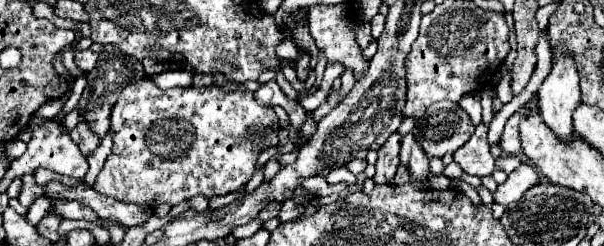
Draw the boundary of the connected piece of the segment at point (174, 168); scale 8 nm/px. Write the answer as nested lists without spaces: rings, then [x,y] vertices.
[[[150,79],[130,83],[120,93],[110,115],[112,133],[112,155],[106,159],[94,189],[122,203],[134,203],[142,207],[158,207],[162,203],[178,205],[184,199],[204,195],[212,199],[226,195],[246,185],[256,171],[256,161],[262,151],[256,151],[252,143],[244,143],[248,131],[260,131],[260,127],[280,127],[272,107],[258,105],[252,91],[240,87],[238,91],[224,93],[218,87],[190,87],[190,89],[168,89],[160,91]]]

